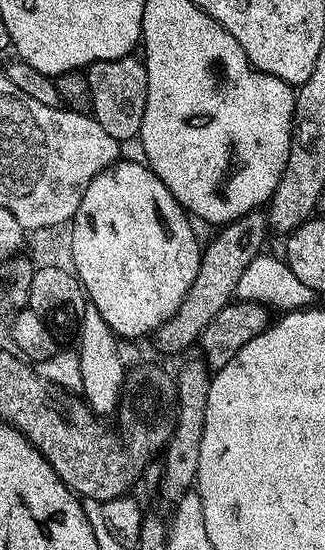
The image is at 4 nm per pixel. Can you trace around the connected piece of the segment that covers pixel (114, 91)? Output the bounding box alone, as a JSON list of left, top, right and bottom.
[84,56,147,143]

